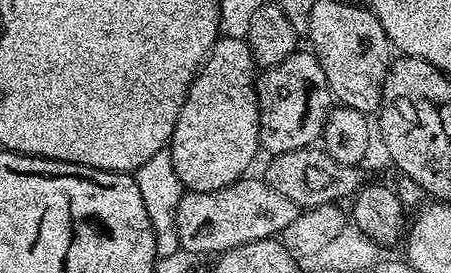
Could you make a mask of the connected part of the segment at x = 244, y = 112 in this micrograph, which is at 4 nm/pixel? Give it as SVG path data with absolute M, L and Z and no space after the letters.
M220 37L211 46L191 87L187 90L169 150L173 169L187 191L209 193L248 174L255 154L260 154L259 106L255 81L257 64L246 38Z

